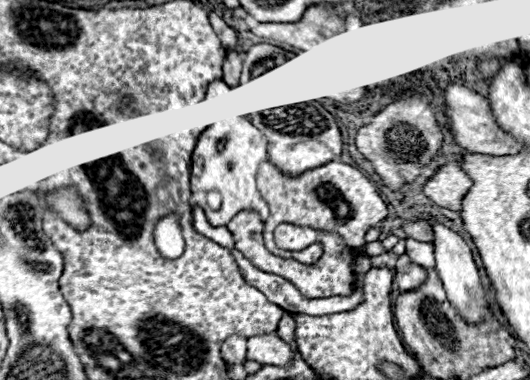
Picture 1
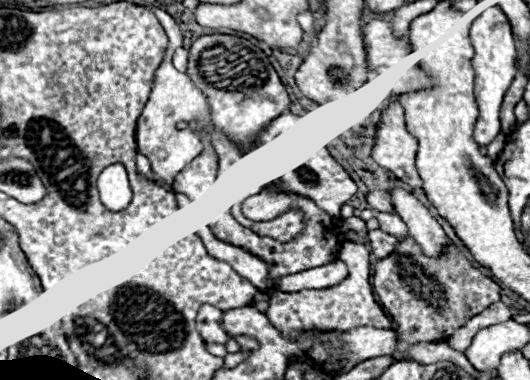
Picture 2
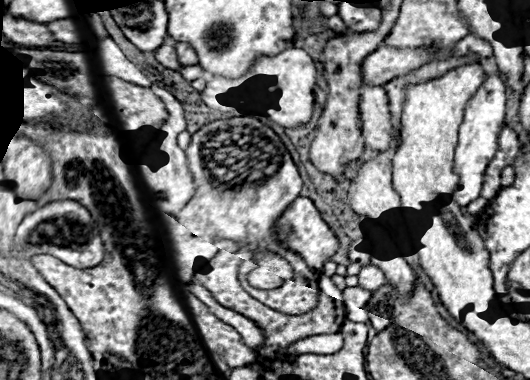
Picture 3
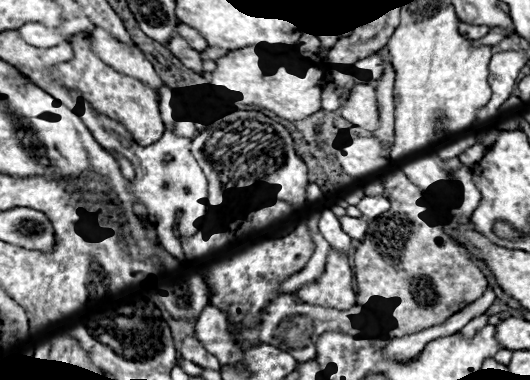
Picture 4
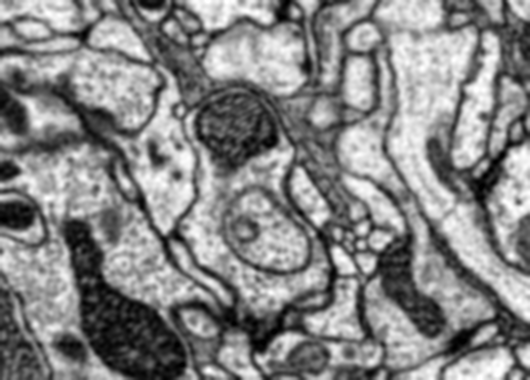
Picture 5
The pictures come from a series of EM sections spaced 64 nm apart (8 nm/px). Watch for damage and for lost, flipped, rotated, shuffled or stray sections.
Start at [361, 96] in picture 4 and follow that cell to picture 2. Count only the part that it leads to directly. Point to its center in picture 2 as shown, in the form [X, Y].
[389, 57]

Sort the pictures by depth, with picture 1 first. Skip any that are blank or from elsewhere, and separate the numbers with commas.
1, 2, 3, 5, 4

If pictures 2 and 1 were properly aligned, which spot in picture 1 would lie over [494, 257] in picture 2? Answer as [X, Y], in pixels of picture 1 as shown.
[518, 299]

